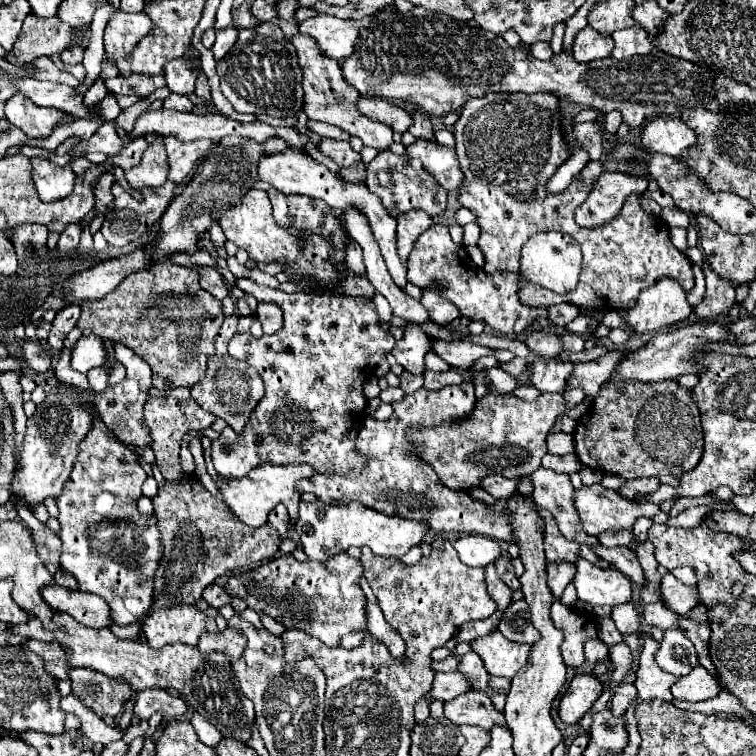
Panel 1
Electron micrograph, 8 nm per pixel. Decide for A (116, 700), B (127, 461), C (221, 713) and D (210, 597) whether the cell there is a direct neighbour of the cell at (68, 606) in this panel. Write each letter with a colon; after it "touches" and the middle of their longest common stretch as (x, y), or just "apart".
A: apart
B: touches (101, 598)
C: touches (77, 621)
D: apart

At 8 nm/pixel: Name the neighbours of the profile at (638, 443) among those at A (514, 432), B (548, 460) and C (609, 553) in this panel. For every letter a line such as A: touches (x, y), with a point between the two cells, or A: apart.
A: touches (586, 410)
B: touches (578, 459)
C: apart

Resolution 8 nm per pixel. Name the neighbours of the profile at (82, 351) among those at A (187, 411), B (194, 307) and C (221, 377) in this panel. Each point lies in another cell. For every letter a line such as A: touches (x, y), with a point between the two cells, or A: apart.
A: apart
B: touches (97, 336)
C: apart

